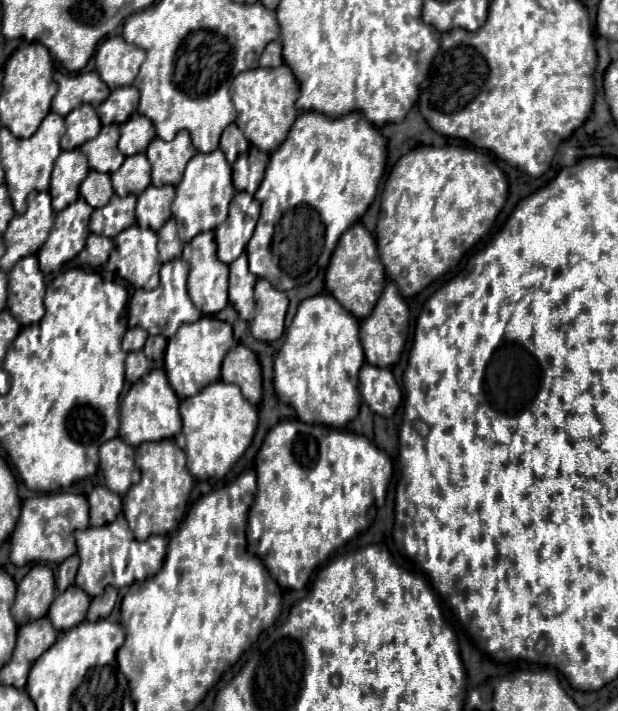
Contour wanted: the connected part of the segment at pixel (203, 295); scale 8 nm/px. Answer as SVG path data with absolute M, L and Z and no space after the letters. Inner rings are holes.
M206 231L196 235L190 243L184 245L184 259L190 265L188 273L188 295L192 303L206 315L214 315L228 305L228 265L220 263L216 257L214 231Z

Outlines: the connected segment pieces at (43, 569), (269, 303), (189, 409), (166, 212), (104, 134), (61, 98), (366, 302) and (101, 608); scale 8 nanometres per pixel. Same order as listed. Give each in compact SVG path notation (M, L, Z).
M34 565L18 585L12 615L18 625L40 619L54 599L54 573L46 565Z
M258 279L256 291L256 315L250 323L250 331L258 341L276 341L284 333L284 315L288 309L288 297L284 291L274 289L266 279Z
M224 381L210 383L198 395L184 399L180 415L184 427L175 441L186 453L188 471L198 479L222 479L244 455L258 425L256 407L244 399L240 387Z
M172 185L146 187L138 195L138 207L136 207L138 225L158 231L170 219L170 207L172 207L174 195L176 195L176 191Z
M118 125L102 126L98 137L86 141L82 151L86 153L92 169L100 173L114 173L124 163L124 155L118 151Z
M58 71L54 73L54 81L58 83L58 93L52 99L52 111L62 117L84 103L98 107L110 95L108 85L96 71L74 75Z
M362 223L352 225L340 237L340 243L328 263L328 269L326 269L328 293L332 293L340 301L340 305L346 311L350 311L354 317L364 319L372 313L372 307L376 305L376 301L384 289L384 283L386 283L386 275L384 275L384 265L380 263L380 257L378 257L376 239L372 237L372 233L368 233L364 229Z
M106 587L104 595L92 599L90 609L88 609L88 621L106 619L106 617L110 615L110 611L112 611L116 599L118 599L118 589L114 589L114 587Z

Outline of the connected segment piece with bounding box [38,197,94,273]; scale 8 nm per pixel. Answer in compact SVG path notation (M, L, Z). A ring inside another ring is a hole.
M80 197L74 203L70 203L66 209L56 213L54 227L44 247L38 251L42 273L60 271L64 263L68 263L82 251L90 235L88 221L92 211L94 209L88 207L88 203L84 203L84 199Z

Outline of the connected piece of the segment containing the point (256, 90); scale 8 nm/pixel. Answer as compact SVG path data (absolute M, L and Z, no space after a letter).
M280 65L274 69L250 69L242 71L234 81L232 81L232 101L238 111L236 125L244 131L246 139L256 145L260 151L272 153L288 135L298 111L294 107L300 87L298 81L288 65Z

